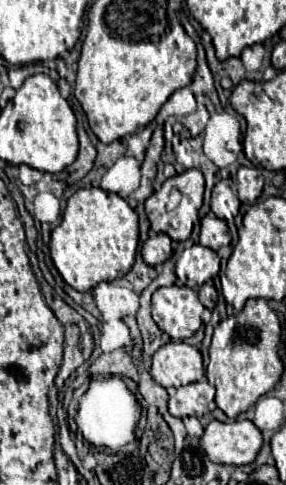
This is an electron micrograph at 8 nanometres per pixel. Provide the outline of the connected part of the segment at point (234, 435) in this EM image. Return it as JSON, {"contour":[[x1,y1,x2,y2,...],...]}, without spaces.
{"contour":[[211,421,201,437,201,449,213,463,249,465,263,445,261,431,251,421]]}

